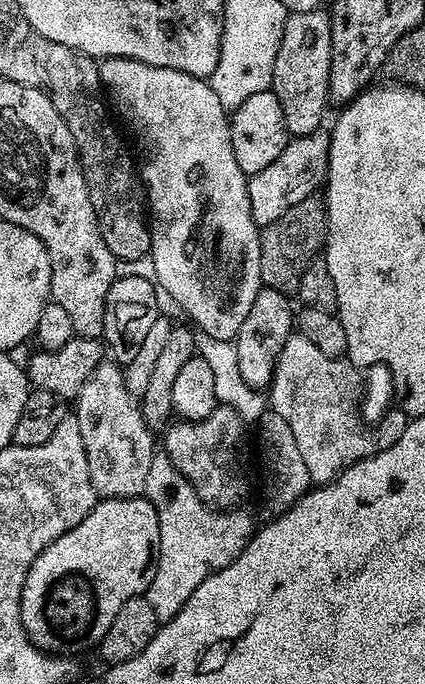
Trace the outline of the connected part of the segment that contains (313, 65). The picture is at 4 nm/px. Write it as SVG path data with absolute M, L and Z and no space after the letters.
M324 8L293 12L286 18L278 58L274 58L271 92L282 102L289 137L321 131L324 111L330 108L328 87L332 65L332 17Z

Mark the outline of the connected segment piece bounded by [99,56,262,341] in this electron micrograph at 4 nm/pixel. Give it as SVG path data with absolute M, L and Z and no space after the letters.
M109 56L99 61L100 83L107 95L116 103L120 116L132 127L136 135L136 144L140 147L139 159L142 163L138 171L146 193L146 203L150 213L150 227L152 230L152 272L159 291L165 297L169 296L186 315L187 319L199 331L210 334L213 338L235 341L238 330L242 330L242 322L246 322L246 314L250 314L250 306L254 306L254 298L258 298L260 289L260 234L261 229L254 222L254 214L250 214L250 194L248 193L248 177L245 176L242 166L238 166L238 158L234 158L234 146L232 145L232 125L230 112L218 102L218 94L214 94L211 83L207 79L191 76L178 70L150 66L146 62L138 62L130 58L118 58Z

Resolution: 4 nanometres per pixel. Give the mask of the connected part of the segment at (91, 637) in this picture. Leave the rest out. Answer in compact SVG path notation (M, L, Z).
M143 495L97 499L92 512L86 514L86 518L82 518L74 530L50 542L50 546L46 546L46 550L34 558L34 566L30 566L26 574L20 617L30 642L46 653L65 658L75 657L75 652L88 652L91 648L93 651L102 642L106 630L110 630L110 622L114 622L122 605L130 602L130 598L147 593L156 573L159 543L158 514Z

